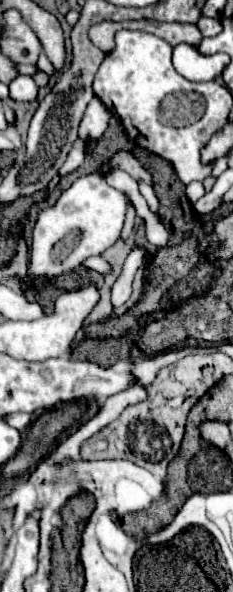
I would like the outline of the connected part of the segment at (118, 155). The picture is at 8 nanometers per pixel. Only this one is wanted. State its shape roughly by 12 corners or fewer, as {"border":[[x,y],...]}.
{"border":[[114,152],[108,164],[154,186],[152,174],[132,152]]}

